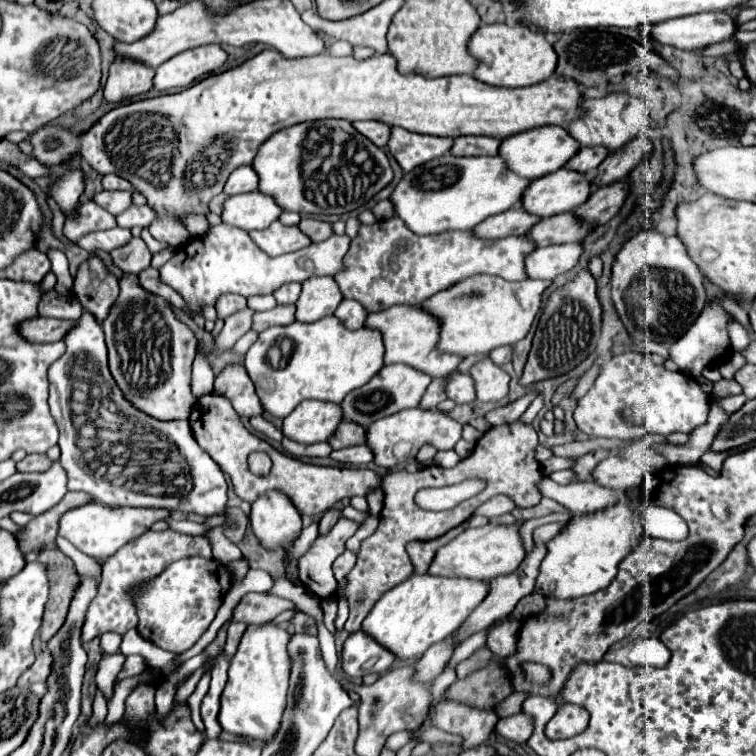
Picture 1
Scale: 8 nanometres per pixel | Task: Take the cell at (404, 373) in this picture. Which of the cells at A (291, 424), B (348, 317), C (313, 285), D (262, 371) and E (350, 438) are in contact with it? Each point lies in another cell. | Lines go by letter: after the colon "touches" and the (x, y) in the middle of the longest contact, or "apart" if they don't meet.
A: touches (342, 410)
B: apart
C: apart
D: touches (361, 385)
E: touches (355, 422)

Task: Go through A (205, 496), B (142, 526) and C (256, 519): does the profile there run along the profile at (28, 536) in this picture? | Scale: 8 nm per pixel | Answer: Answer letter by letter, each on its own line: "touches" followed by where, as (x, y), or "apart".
A: touches (84, 491)
B: touches (68, 511)
C: apart

